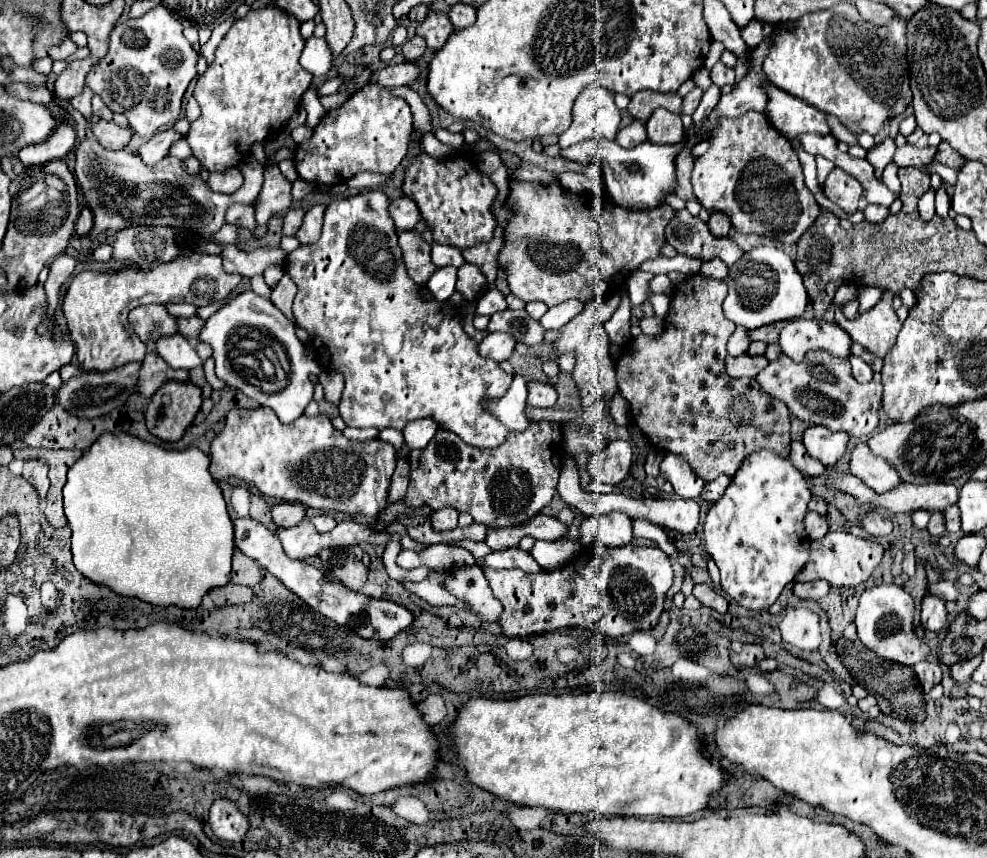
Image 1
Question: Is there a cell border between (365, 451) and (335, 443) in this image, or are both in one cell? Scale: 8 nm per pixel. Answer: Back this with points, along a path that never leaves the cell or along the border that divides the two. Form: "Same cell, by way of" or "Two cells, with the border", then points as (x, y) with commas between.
Same cell, by way of (350, 446)

